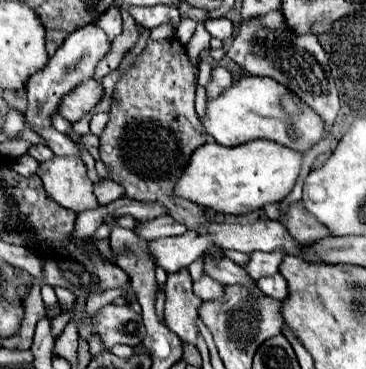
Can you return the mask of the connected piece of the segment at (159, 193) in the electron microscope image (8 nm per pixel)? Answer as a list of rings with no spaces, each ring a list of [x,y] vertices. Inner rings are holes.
[[[178,39],[148,41],[146,49],[138,55],[132,67],[116,85],[120,95],[118,103],[110,107],[110,121],[100,135],[100,155],[110,171],[110,177],[126,189],[126,197],[160,203],[168,215],[194,229],[208,219],[202,207],[172,193],[178,177],[190,161],[196,147],[206,143],[208,133],[194,113],[194,67]]]

